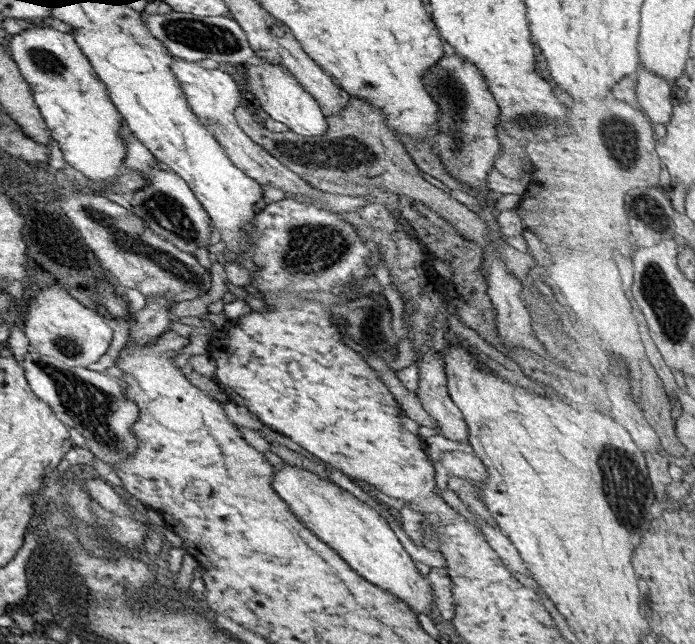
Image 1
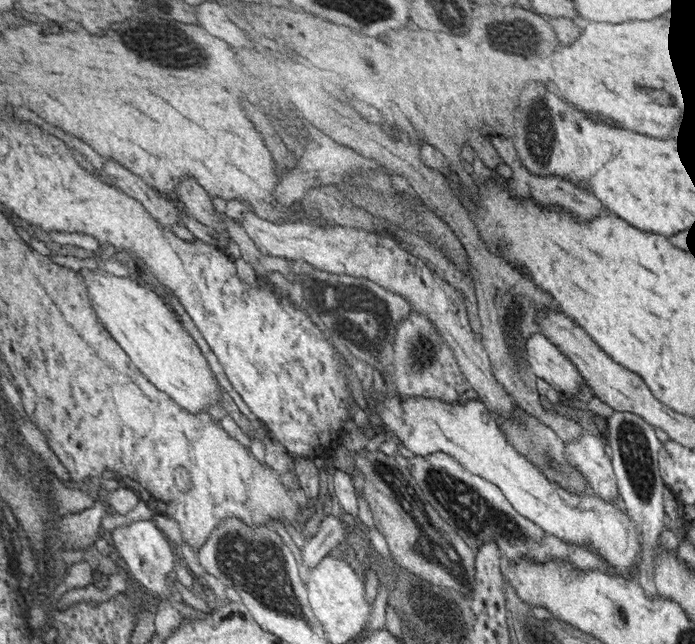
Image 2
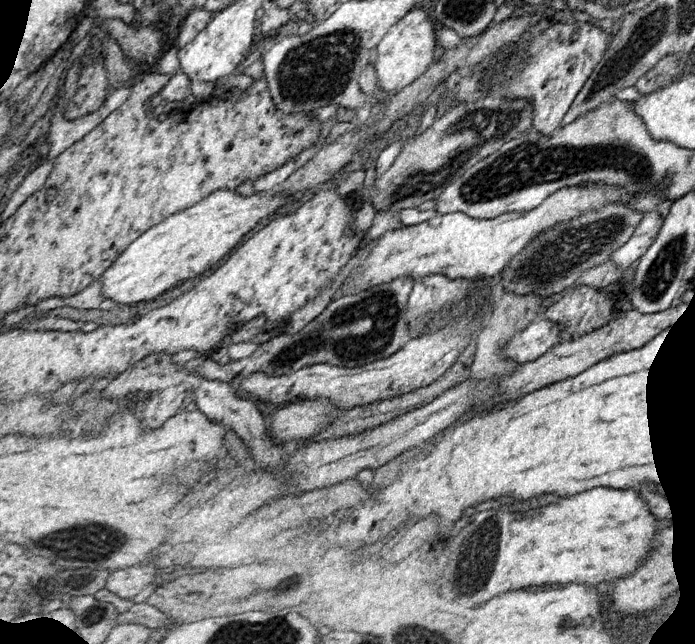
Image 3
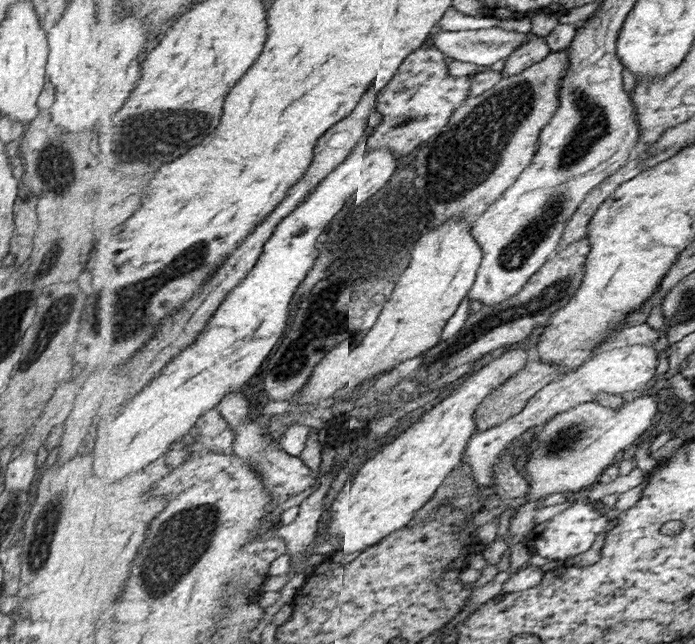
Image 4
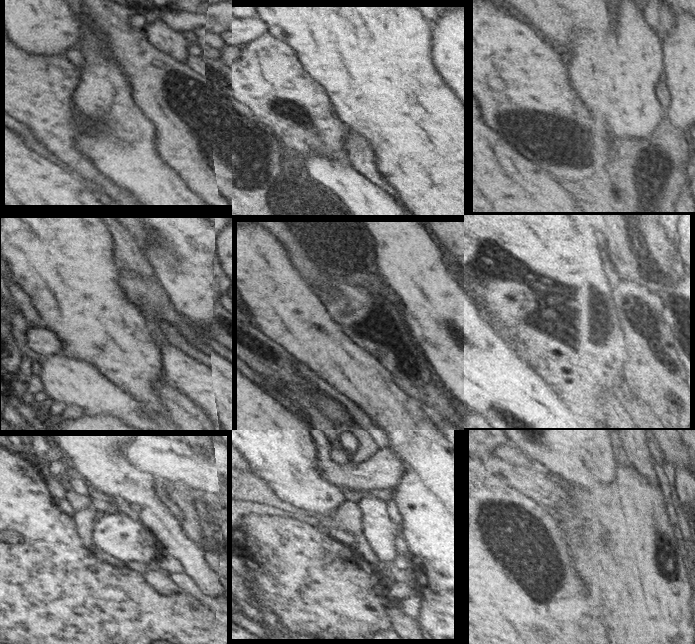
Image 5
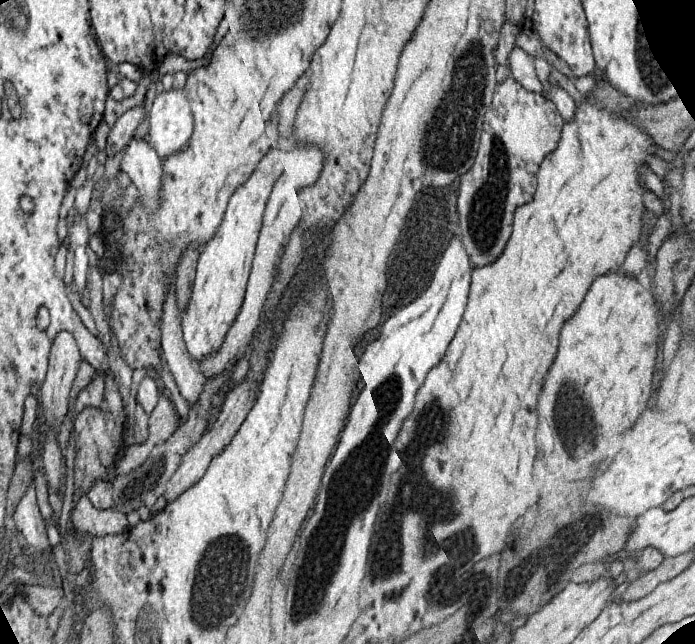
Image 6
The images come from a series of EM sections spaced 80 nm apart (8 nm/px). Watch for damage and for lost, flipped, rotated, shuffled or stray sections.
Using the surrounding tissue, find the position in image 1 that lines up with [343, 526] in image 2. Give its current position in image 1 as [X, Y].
[144, 331]

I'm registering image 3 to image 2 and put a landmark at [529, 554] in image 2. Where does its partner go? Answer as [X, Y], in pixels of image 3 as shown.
[585, 148]

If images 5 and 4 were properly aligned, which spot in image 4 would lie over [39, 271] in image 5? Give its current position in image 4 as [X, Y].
[655, 267]

